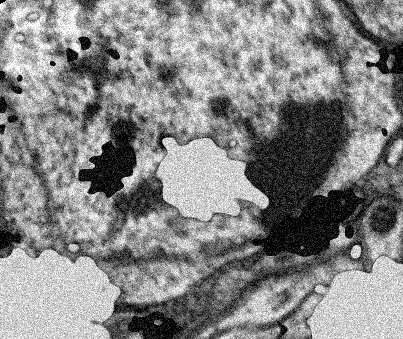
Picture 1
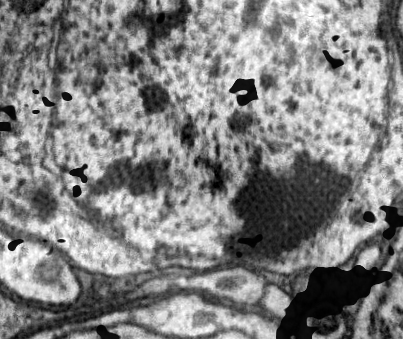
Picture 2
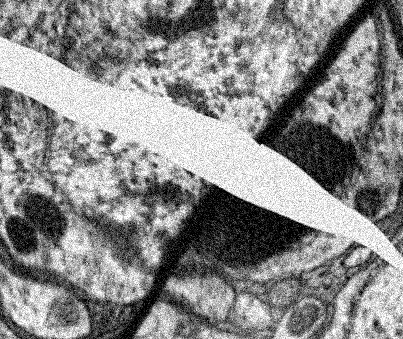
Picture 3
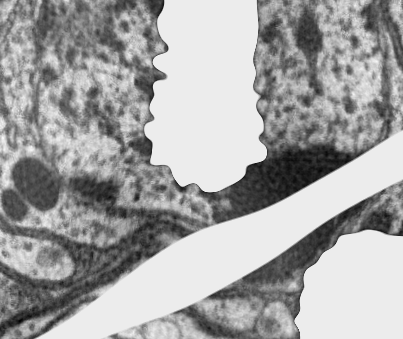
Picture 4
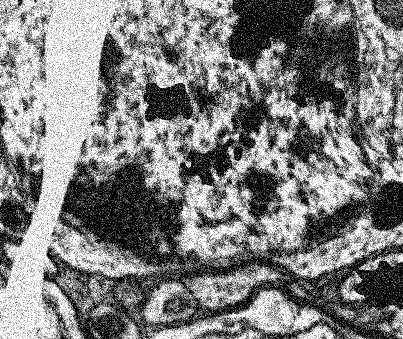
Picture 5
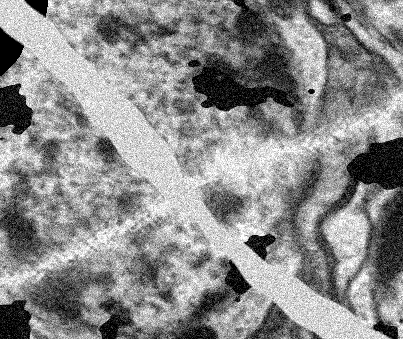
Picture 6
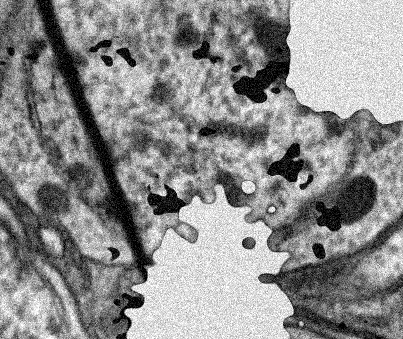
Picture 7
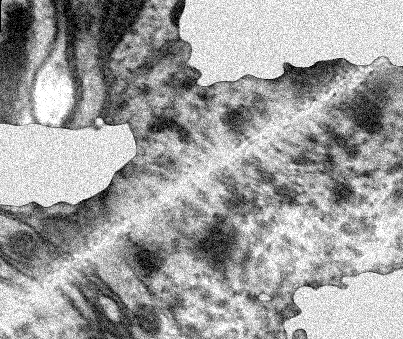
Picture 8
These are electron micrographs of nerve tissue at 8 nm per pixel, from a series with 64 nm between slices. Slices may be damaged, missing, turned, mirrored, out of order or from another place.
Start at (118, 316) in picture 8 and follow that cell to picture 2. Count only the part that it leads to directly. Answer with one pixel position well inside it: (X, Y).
(369, 258)

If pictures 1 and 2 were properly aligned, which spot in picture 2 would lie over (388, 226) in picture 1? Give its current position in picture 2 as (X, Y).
(329, 329)

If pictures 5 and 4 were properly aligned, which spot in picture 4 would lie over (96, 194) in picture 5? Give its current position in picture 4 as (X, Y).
(313, 171)

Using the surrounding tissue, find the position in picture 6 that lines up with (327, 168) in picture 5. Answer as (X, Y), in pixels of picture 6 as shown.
(167, 287)

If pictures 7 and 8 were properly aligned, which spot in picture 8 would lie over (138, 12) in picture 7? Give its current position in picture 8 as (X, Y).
(356, 243)

